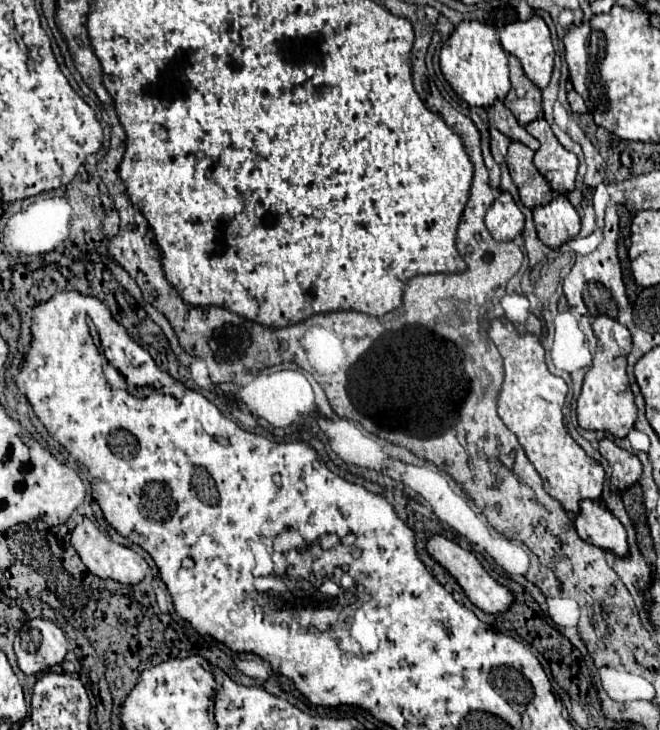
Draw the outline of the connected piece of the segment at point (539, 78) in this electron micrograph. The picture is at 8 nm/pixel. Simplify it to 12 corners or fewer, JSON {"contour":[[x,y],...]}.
{"contour":[[539,15],[509,23],[501,45],[545,89],[553,71],[551,33]]}

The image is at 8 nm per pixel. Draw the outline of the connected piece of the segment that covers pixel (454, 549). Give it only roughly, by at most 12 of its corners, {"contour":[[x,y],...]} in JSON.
{"contour":[[443,535],[425,551],[455,577],[475,607],[501,613],[513,593],[471,551]]}

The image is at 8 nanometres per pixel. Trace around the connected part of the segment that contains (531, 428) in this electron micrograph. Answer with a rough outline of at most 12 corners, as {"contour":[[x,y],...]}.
{"contour":[[491,319],[501,421],[563,509],[599,499],[605,471],[571,439],[567,383],[533,333]]}

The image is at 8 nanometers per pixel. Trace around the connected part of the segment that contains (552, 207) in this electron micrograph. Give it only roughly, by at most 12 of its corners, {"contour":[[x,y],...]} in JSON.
{"contour":[[565,195],[533,209],[537,237],[551,249],[577,237],[579,215]]}

